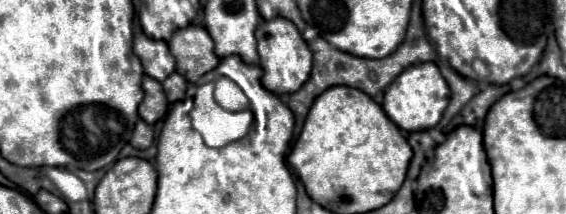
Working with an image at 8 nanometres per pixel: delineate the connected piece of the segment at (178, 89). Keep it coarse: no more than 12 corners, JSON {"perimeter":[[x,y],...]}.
{"perimeter":[[179,73],[163,81],[169,103],[187,99],[187,81]]}

